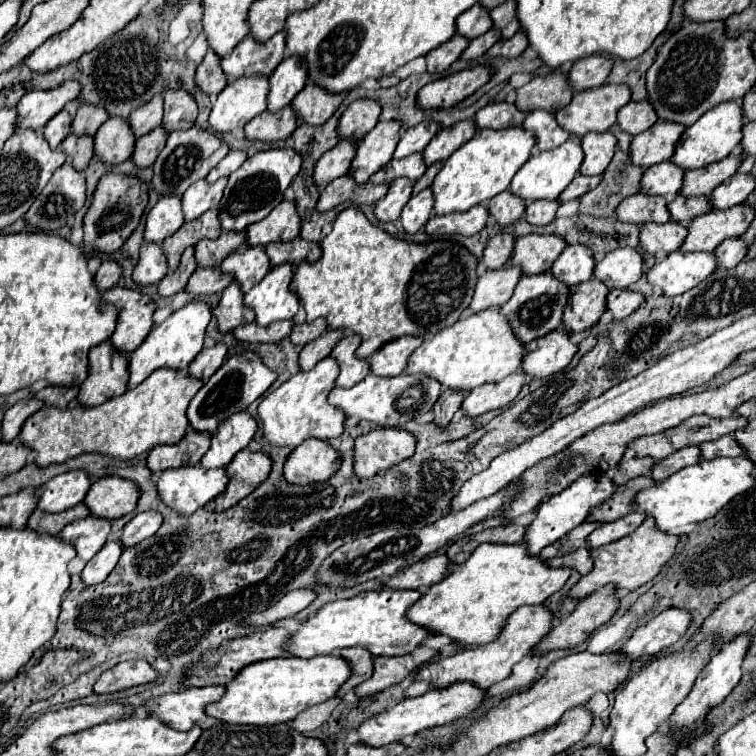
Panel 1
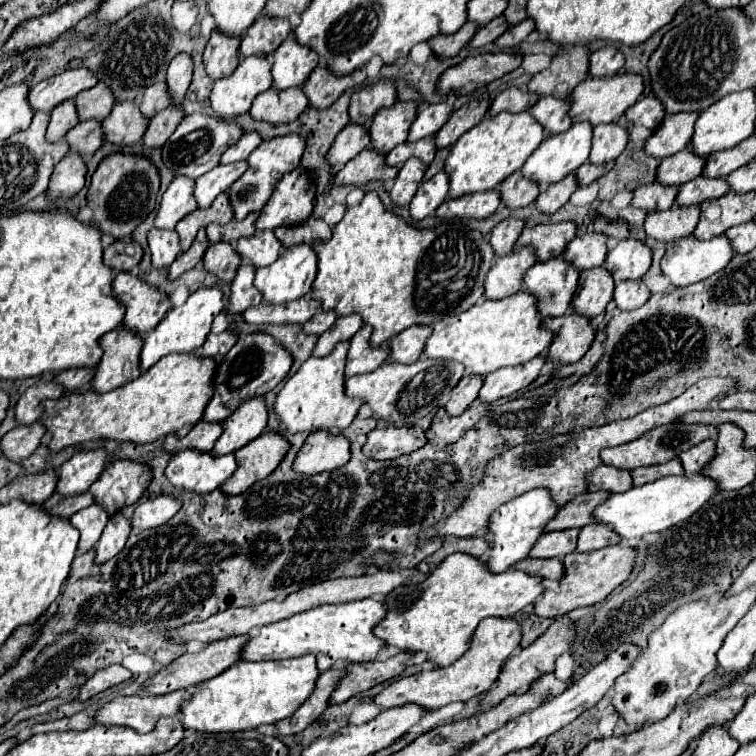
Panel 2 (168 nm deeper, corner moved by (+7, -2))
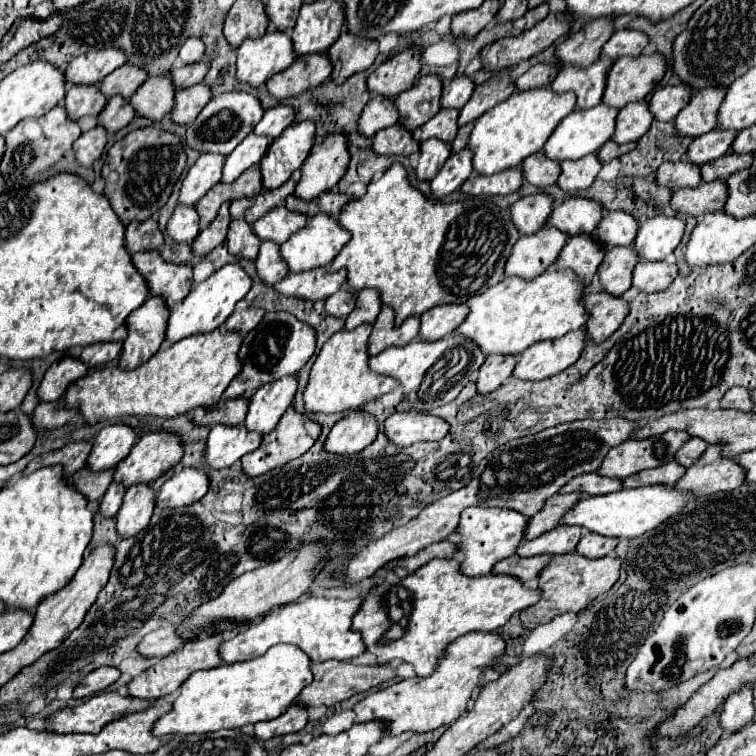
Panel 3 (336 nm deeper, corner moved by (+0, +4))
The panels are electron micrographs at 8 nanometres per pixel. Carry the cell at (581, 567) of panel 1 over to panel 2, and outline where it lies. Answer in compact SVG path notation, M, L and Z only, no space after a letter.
M523 559L521 563L515 565L515 569L533 575L533 577L543 577L543 579L561 579L563 573L563 563L559 559Z

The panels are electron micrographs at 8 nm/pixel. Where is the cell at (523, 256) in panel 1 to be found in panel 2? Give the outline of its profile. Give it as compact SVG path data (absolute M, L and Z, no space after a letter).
M573 221L527 225L523 229L515 249L533 245L537 249L537 259L545 261L545 259L561 255L565 251L567 243L575 237L575 233L577 233L577 223L573 223Z

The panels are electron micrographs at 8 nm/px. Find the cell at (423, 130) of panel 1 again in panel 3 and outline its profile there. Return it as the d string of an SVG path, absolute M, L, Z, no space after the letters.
M462 75L462 77L454 77L442 91L442 99L440 99L440 109L456 109L460 111L470 95L474 91L474 83L470 77Z

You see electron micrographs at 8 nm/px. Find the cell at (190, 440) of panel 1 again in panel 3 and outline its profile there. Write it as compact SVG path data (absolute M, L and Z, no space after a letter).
M232 399L232 401L220 401L218 405L210 407L210 409L196 409L194 411L194 425L202 425L202 427L212 427L212 425L228 425L228 427L236 427L244 421L248 411L248 401L246 399Z

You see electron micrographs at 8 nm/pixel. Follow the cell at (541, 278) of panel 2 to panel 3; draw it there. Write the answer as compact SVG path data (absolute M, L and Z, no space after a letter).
M592 235L570 237L568 243L562 247L558 259L552 263L552 269L574 271L578 275L582 287L586 287L586 285L590 285L598 265L602 263L602 257L604 257L604 249Z

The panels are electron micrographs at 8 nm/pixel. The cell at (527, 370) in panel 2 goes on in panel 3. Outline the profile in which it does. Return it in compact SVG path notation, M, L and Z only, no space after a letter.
M584 329L568 333L556 341L540 341L532 345L532 349L526 349L512 375L522 381L530 379L548 379L566 367L570 367L584 349Z

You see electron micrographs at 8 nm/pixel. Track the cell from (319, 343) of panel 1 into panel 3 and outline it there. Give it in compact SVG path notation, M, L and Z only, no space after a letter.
M376 289L360 291L354 311L346 317L344 329L356 329L362 323L370 323L372 325L376 321L376 317L378 317L380 309L382 309L382 303L380 303L380 295L378 295Z

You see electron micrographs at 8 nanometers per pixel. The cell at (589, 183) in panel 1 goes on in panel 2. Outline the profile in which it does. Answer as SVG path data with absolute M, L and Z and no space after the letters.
M583 163L579 169L577 169L577 181L579 185L589 185L593 181L597 181L601 175L605 173L605 165L595 165L595 163Z

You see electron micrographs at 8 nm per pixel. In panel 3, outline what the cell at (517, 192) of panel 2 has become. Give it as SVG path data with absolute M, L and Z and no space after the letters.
M542 151L524 159L520 169L524 173L524 181L528 181L530 185L536 185L536 187L554 185L560 175L560 165L552 159L548 159Z

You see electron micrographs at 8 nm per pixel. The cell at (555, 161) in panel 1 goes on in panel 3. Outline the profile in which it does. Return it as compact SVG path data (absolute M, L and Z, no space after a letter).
M598 103L596 107L586 109L586 111L572 111L568 117L564 117L564 121L560 121L560 125L554 129L554 133L546 141L546 145L544 145L546 157L562 163L566 159L576 161L588 153L598 151L600 145L604 145L612 137L616 115L618 115L618 109L612 109L604 103Z

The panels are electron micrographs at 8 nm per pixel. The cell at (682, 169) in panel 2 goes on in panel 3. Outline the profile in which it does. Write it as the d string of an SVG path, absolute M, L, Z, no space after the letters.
M712 129L710 133L704 133L696 139L692 139L688 153L686 153L686 161L694 163L694 165L704 165L708 161L716 161L720 157L724 157L734 141L736 133L734 131L726 131L726 129Z

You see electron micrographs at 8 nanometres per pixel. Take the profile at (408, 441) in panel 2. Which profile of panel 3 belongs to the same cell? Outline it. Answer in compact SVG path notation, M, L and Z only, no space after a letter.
M404 411L386 419L384 433L394 445L408 447L420 441L440 441L448 433L448 423L426 413Z

